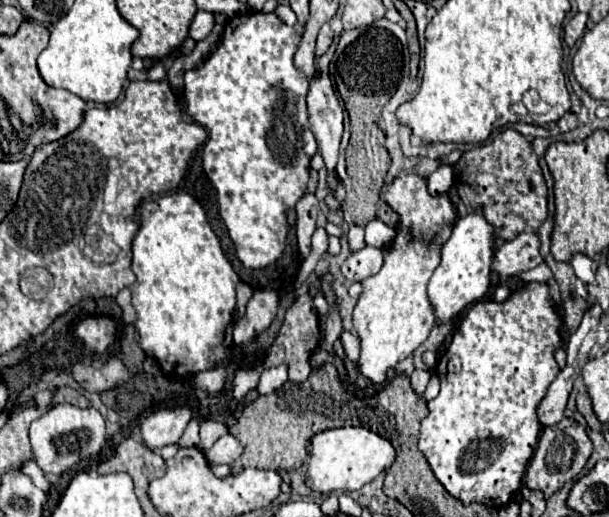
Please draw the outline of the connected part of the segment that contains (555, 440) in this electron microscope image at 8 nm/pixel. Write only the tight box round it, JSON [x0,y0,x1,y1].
[525,417,593,499]

